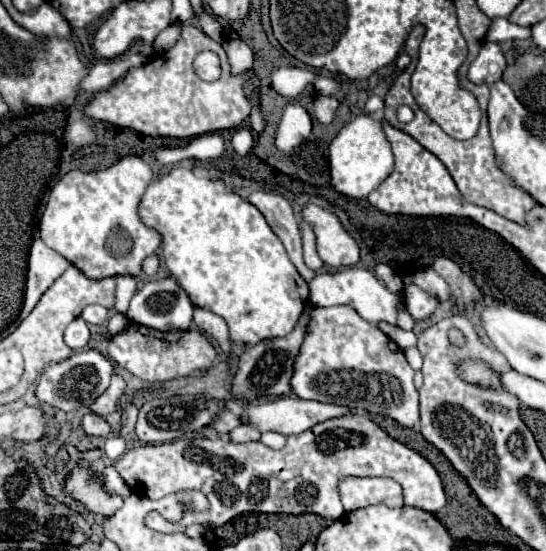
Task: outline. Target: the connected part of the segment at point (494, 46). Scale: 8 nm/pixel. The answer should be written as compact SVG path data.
M486 40L482 44L480 54L472 62L472 68L468 70L468 78L474 84L482 84L482 82L494 84L496 80L500 80L504 68L506 68L506 58L502 54L502 46L498 42Z

